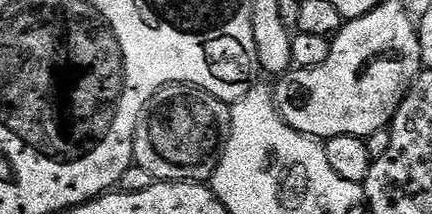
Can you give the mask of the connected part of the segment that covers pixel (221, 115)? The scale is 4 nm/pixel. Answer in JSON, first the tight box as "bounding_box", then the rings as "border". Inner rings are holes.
{"bounding_box":[134,83,231,181],"border":[[[172,83],[160,89],[150,98],[150,104],[134,131],[134,163],[148,169],[148,173],[152,173],[158,181],[209,180],[218,167],[222,148],[230,135],[230,109],[231,104],[227,100],[212,97],[212,93],[188,83]]]}

